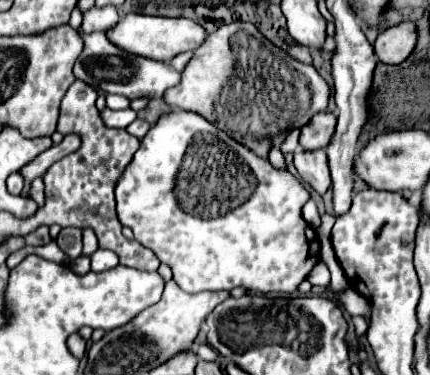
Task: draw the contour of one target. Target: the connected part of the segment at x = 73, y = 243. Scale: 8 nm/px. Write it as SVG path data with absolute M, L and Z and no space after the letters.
M62 228L56 242L68 254L70 260L82 254L82 230L80 228Z

